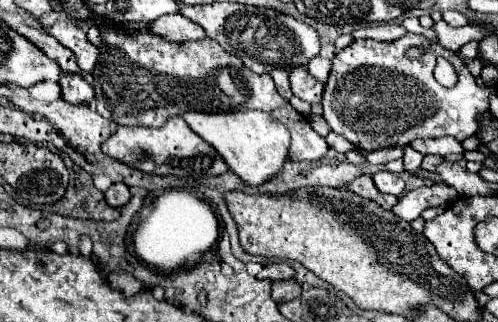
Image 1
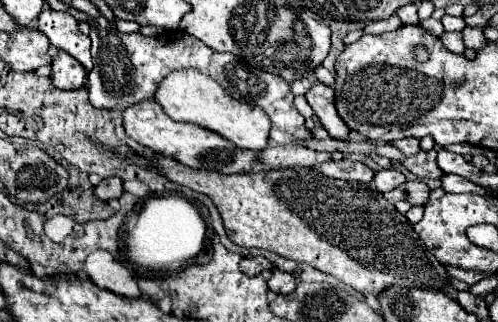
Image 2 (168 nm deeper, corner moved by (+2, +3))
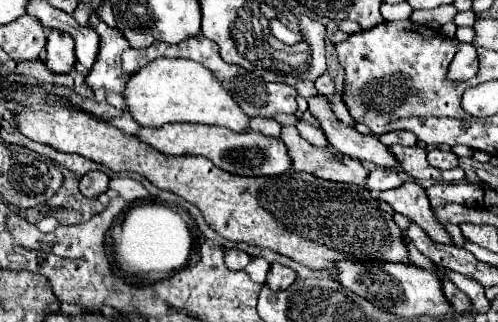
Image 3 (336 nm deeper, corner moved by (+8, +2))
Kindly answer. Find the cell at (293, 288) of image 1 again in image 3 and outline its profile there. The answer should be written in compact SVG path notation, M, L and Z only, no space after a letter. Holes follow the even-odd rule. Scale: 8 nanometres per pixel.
M272 264L266 278L266 286L270 290L286 290L294 280L296 280L296 272L292 268L286 268L282 264Z

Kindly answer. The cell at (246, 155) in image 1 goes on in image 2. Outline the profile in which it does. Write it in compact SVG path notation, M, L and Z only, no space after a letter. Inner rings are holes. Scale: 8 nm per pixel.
M186 69L168 75L156 91L156 101L174 121L186 121L210 129L240 149L252 149L260 153L268 145L272 121L270 117L266 117L266 111L258 109L256 105L248 105L232 99L216 81L212 81L204 73Z

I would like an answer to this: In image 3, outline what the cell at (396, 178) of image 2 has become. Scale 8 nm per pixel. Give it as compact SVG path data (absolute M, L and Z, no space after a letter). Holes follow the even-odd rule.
M374 168L368 174L368 188L370 190L390 190L390 188L398 188L402 184L402 178L396 172L384 170L384 168Z

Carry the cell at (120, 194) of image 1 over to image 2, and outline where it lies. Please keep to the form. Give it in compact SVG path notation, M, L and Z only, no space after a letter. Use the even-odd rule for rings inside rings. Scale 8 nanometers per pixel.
M108 177L108 179L102 179L102 181L96 185L94 193L96 193L96 197L100 197L102 201L120 199L120 195L124 193L120 177Z

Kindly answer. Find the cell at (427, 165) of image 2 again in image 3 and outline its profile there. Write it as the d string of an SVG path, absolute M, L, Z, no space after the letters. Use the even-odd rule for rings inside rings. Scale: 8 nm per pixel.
M390 146L392 154L400 162L402 170L412 176L412 178L424 178L424 180L434 180L434 182L458 182L464 178L462 168L452 168L452 170L438 170L428 164L426 160L426 150L420 146Z

